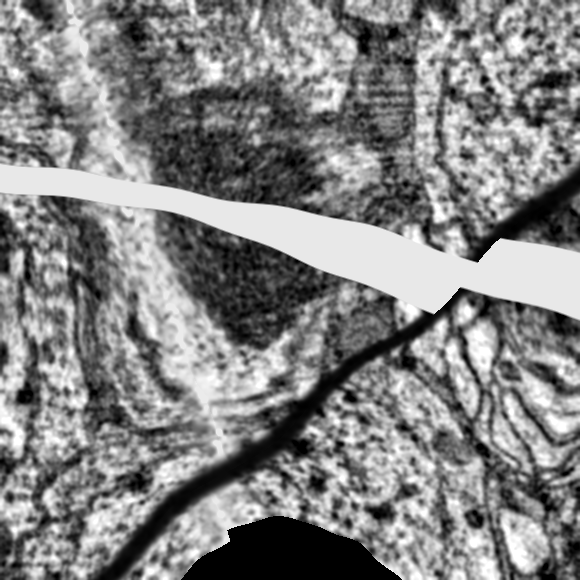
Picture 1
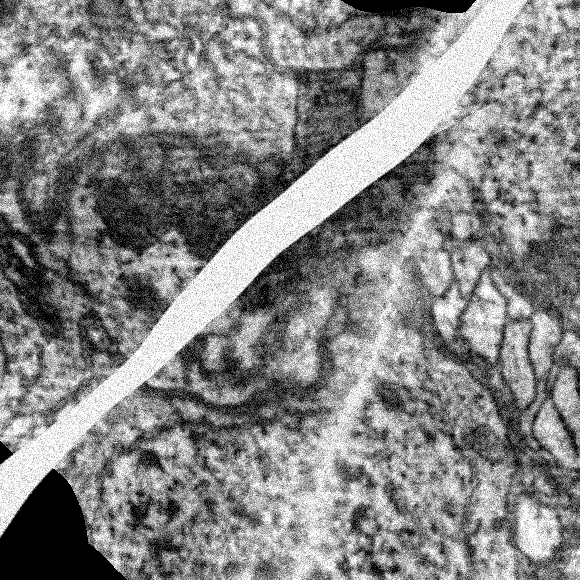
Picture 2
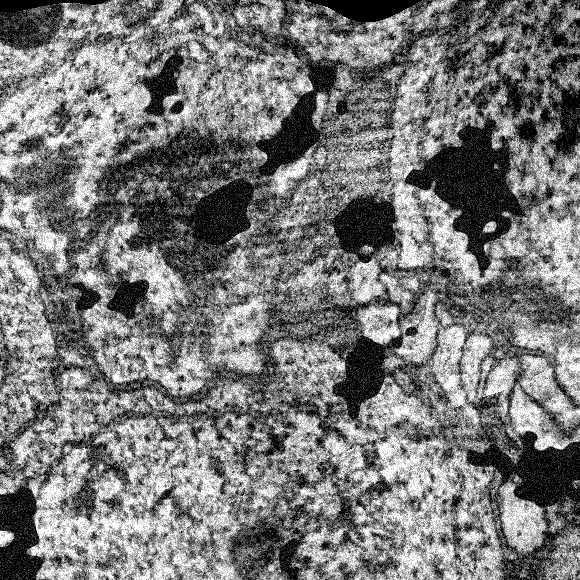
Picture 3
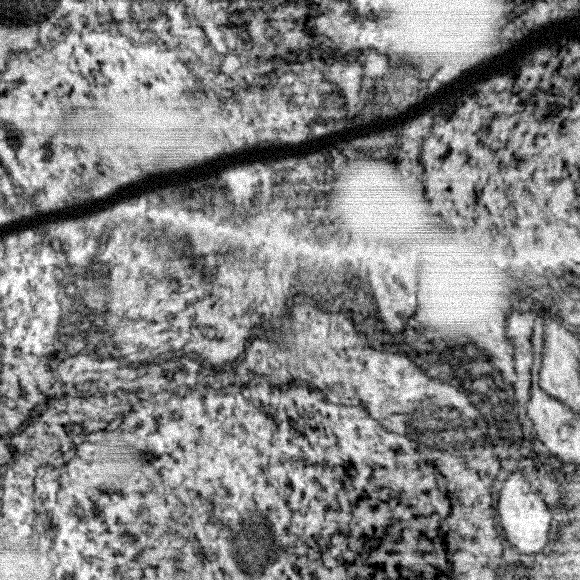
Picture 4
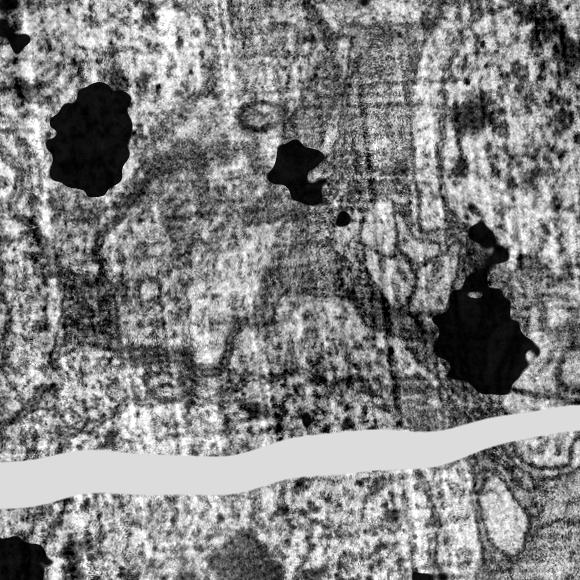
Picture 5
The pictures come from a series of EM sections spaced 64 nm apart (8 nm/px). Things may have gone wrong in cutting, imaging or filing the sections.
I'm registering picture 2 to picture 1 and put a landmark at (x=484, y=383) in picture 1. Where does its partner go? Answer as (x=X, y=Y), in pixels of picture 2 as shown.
(x=541, y=373)

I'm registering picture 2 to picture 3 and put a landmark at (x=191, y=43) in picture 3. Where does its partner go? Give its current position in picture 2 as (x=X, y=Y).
(x=167, y=65)

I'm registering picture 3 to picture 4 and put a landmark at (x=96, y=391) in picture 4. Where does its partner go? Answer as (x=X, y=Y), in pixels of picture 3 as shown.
(x=87, y=402)

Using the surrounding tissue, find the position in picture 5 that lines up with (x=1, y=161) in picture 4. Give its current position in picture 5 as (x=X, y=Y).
(x=9, y=120)

